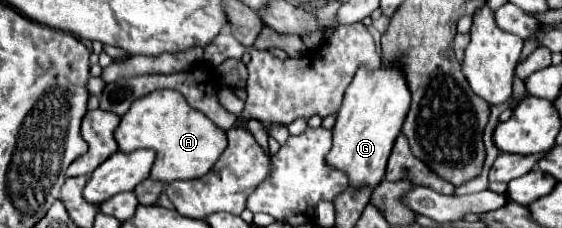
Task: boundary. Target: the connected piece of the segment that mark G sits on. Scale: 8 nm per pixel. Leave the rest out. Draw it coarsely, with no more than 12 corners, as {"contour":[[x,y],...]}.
{"contour":[[398,66],[358,70],[326,164],[376,188],[408,108]]}

